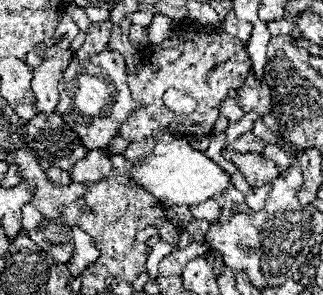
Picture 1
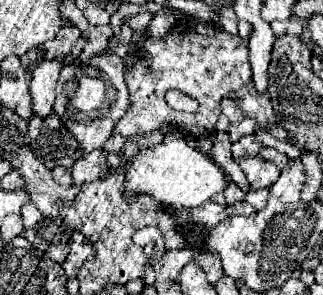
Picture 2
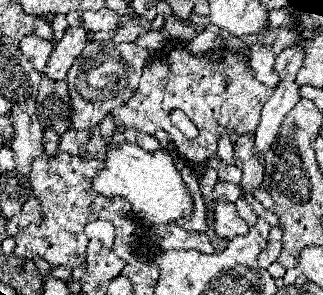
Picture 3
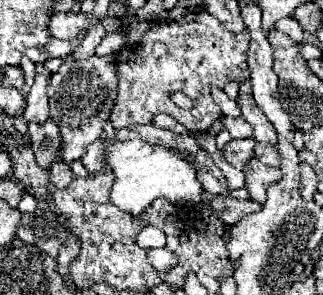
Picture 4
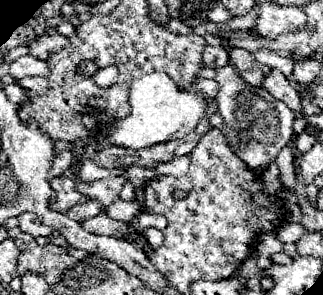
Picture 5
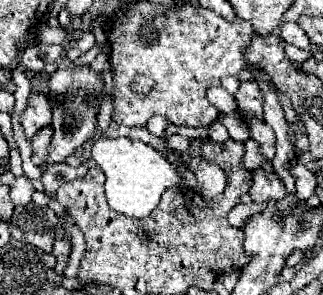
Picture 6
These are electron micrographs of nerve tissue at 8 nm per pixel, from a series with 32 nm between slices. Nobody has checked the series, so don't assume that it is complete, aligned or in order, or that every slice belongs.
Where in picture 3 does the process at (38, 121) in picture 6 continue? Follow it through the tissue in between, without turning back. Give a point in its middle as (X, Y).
(66, 53)

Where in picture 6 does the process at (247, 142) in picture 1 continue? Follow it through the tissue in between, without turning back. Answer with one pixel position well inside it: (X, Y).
(192, 243)

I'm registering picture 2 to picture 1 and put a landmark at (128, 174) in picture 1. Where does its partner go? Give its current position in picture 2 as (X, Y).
(128, 175)

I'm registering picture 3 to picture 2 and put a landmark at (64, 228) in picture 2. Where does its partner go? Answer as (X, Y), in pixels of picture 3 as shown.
(28, 189)

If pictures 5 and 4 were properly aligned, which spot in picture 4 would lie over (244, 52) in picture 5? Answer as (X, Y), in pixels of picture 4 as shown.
(35, 157)

